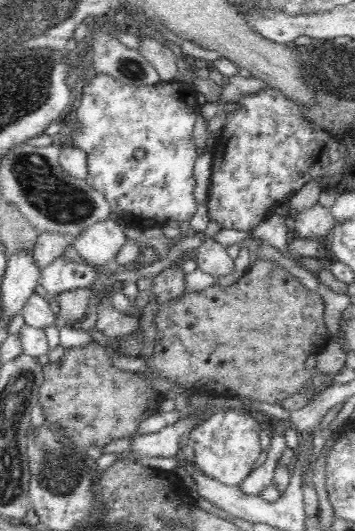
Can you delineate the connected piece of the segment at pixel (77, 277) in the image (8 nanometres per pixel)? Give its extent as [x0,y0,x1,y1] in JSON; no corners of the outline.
[41,255,97,296]

